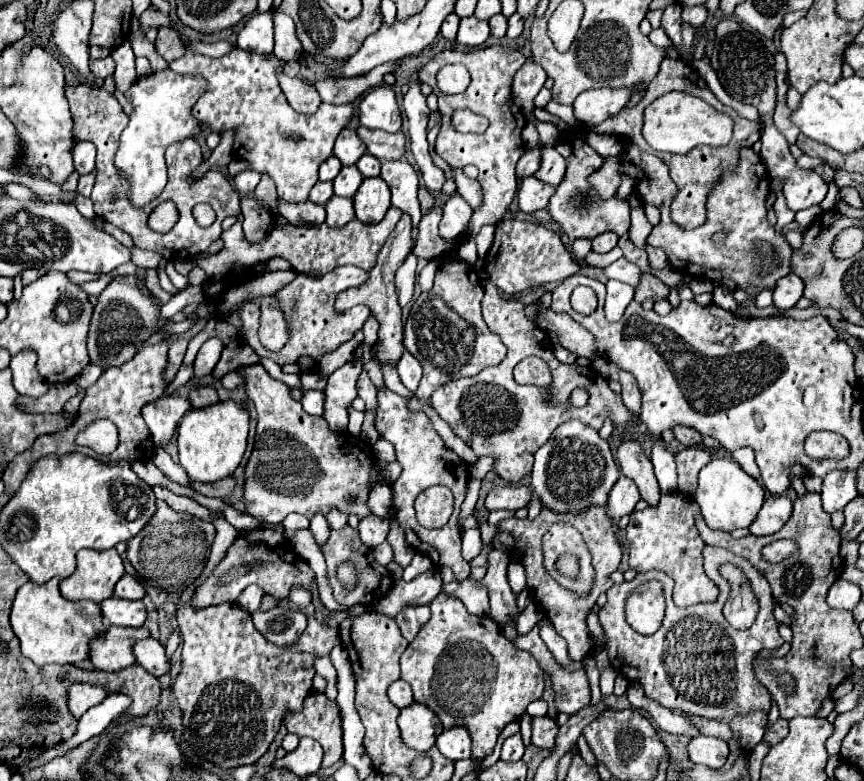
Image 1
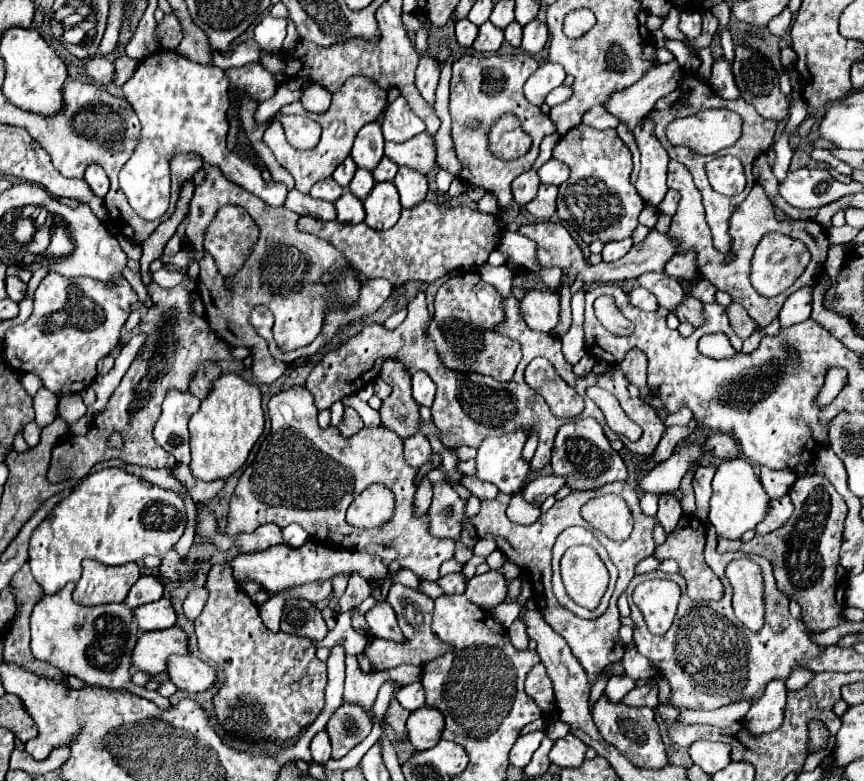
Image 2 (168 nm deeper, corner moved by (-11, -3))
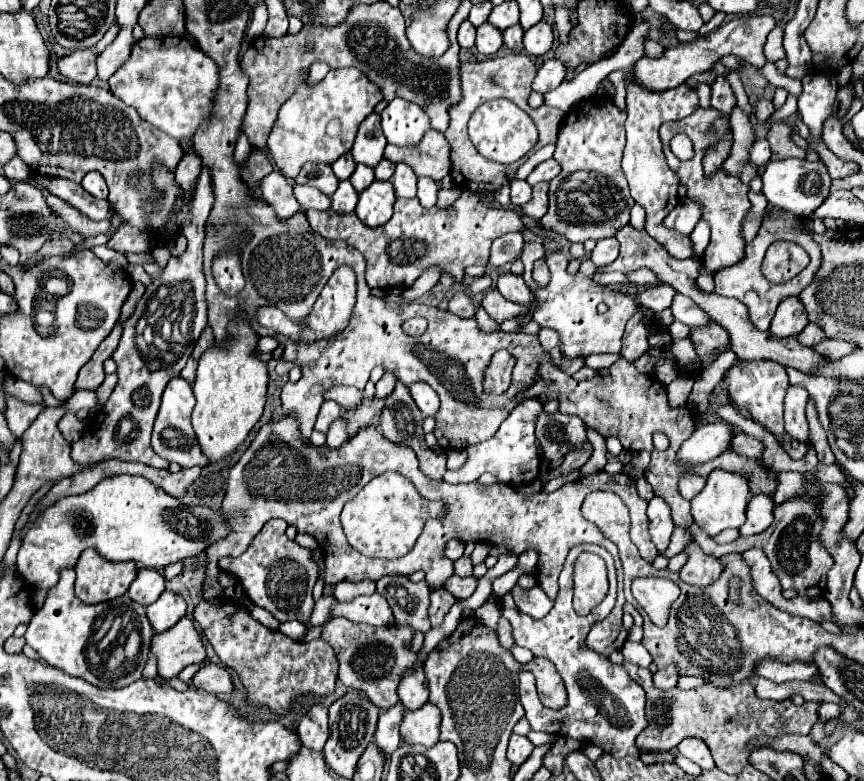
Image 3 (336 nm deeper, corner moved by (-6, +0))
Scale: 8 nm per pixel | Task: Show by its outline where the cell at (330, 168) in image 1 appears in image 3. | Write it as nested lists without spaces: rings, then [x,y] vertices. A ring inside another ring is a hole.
[[[347,152],[347,154],[343,154],[331,168],[333,168],[333,172],[335,172],[335,176],[337,176],[339,180],[347,180],[347,178],[353,174],[353,170],[355,170],[355,162],[351,160],[351,154]]]

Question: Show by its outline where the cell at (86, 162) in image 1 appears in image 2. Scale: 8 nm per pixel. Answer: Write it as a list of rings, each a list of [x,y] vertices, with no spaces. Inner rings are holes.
[[[90,165],[86,169],[86,175],[84,175],[86,183],[90,185],[90,189],[98,195],[98,197],[104,197],[110,189],[110,181],[108,181],[108,175],[104,173],[104,169],[100,165]]]

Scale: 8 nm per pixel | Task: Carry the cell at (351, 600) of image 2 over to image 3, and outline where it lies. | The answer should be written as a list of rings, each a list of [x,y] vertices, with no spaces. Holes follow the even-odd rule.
[[[321,596],[317,602],[315,602],[313,608],[313,616],[311,616],[311,624],[309,626],[317,626],[317,624],[323,624],[327,618],[331,618],[331,610],[333,610],[333,604],[335,604],[335,596]]]

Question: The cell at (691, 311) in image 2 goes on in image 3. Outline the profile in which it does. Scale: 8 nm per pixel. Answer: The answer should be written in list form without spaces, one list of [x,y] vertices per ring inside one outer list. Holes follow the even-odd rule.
[[[713,320],[705,326],[691,326],[691,336],[689,338],[695,344],[695,350],[697,350],[699,356],[707,356],[707,352],[729,346],[727,332]]]

